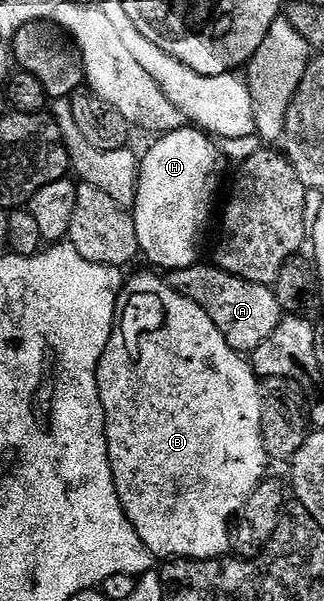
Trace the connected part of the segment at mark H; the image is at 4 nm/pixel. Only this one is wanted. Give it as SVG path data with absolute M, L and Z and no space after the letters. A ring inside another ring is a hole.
M185 127L172 130L157 136L156 141L148 149L148 154L139 158L139 173L137 175L136 201L130 208L134 227L138 231L138 243L141 254L149 257L155 268L160 271L185 269L201 260L200 245L196 236L208 217L208 204L212 201L212 192L216 189L216 159L218 160L218 145L209 134L197 127Z

